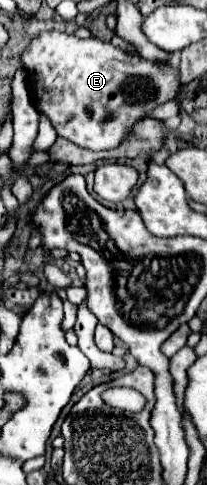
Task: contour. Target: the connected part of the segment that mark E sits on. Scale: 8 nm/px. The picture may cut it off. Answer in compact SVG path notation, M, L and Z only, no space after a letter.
M59 31L39 33L21 55L21 61L29 71L29 85L35 107L47 113L57 135L93 151L119 147L129 137L135 123L145 119L147 113L155 107L175 99L179 89L183 87L183 83L179 81L179 71L171 63L145 61L139 55L123 51L101 39L79 39L75 35Z

